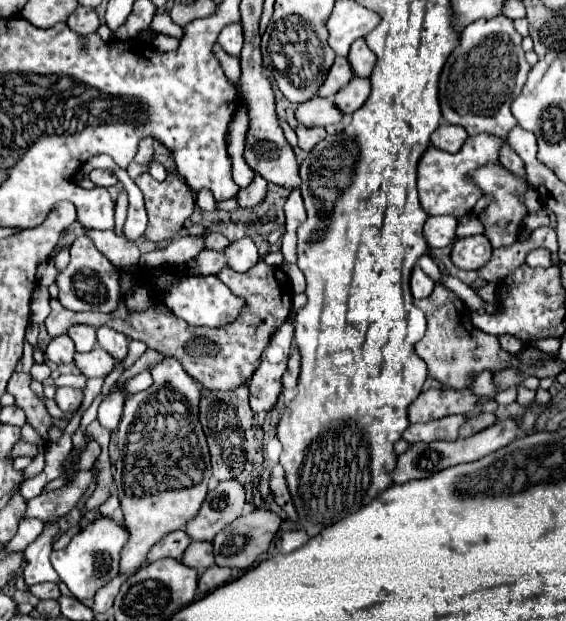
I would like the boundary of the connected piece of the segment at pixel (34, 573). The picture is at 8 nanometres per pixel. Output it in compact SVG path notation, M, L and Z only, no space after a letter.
M50 520L44 524L44 532L24 550L24 558L26 558L24 580L28 586L40 584L40 582L60 581L58 574L54 572L54 568L50 564L52 538L56 534L58 534L58 520Z

